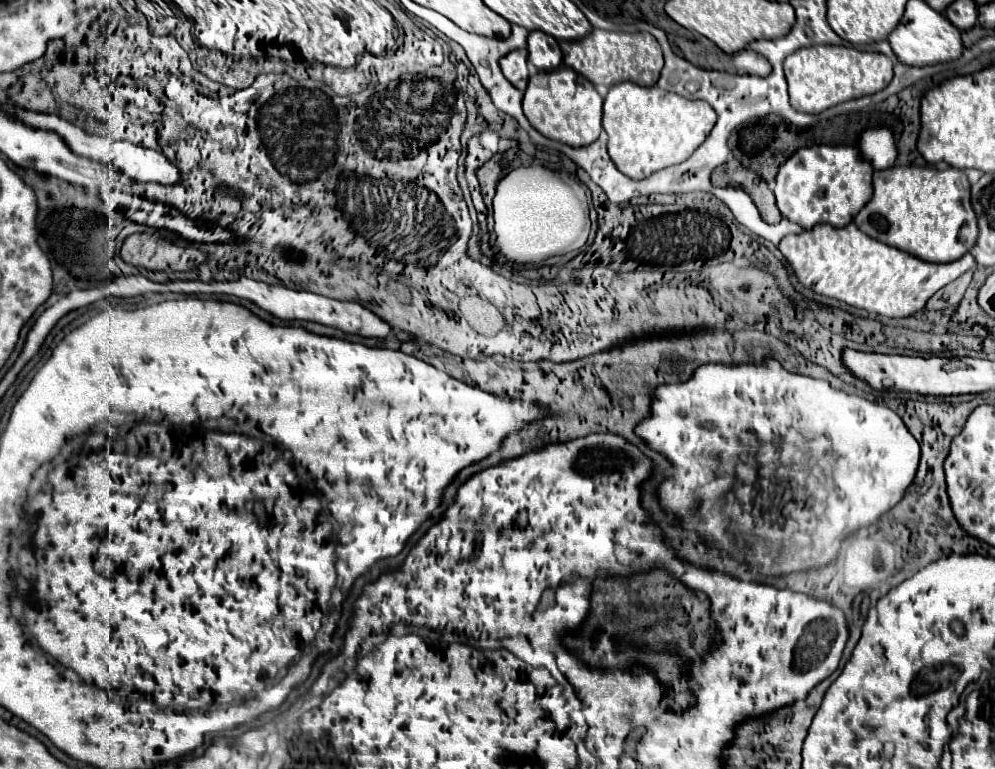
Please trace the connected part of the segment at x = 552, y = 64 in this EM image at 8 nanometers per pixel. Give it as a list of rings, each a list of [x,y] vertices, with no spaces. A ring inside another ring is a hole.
[[[543,31],[529,33],[527,51],[529,51],[529,61],[539,71],[553,71],[561,63],[561,49],[559,49],[557,41]]]

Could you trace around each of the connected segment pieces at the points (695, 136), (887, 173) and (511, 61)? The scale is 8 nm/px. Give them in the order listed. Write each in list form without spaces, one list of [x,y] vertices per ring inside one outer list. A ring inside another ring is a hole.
[[[629,81],[613,85],[603,101],[603,129],[609,135],[609,157],[631,179],[645,179],[659,169],[687,161],[707,139],[715,121],[717,115],[707,101],[691,101],[659,87],[641,87]]]
[[[891,167],[883,171],[875,171],[873,175],[873,197],[871,201],[857,213],[855,225],[867,233],[869,237],[903,249],[909,255],[915,255],[929,263],[951,263],[961,259],[971,251],[975,239],[979,235],[977,215],[971,207],[971,191],[965,171],[961,169],[935,169],[935,167]]]
[[[525,49],[511,51],[505,57],[501,57],[499,65],[501,65],[503,75],[511,81],[511,85],[517,87],[519,91],[525,91],[527,79],[529,79],[529,71],[527,71],[527,51]]]

